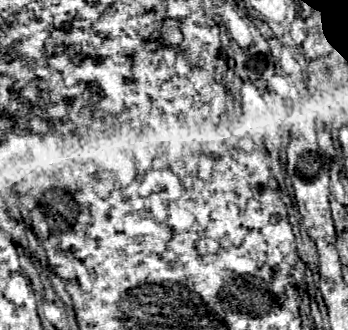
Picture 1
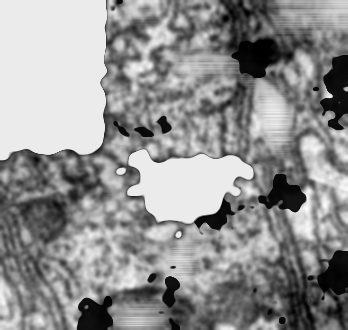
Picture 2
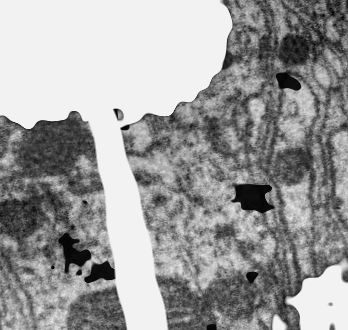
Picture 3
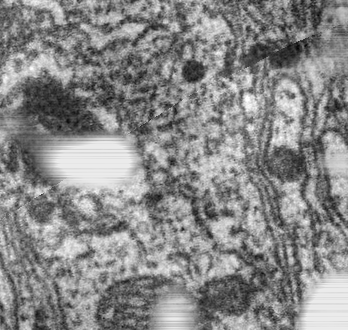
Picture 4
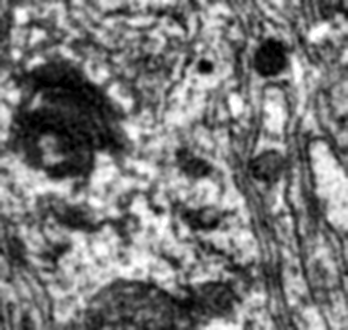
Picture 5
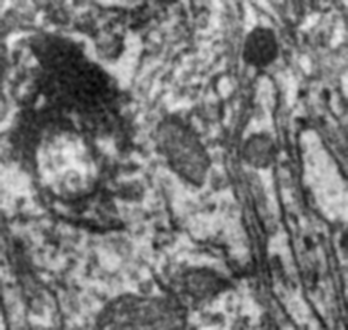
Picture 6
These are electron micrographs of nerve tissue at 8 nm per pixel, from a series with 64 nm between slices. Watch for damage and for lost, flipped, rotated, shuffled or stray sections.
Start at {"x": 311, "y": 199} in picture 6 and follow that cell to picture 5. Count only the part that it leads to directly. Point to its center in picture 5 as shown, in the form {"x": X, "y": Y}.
{"x": 338, "y": 198}

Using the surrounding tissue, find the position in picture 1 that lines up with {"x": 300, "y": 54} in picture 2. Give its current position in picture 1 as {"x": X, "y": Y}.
{"x": 287, "y": 65}

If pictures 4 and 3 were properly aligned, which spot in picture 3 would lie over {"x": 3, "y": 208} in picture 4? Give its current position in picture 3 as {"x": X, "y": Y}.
{"x": 4, "y": 205}

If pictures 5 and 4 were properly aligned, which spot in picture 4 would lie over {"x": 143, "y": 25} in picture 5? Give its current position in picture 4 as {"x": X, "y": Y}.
{"x": 131, "y": 31}

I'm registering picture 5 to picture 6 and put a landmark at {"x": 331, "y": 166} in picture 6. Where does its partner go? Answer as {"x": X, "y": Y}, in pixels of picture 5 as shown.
{"x": 340, "y": 179}

